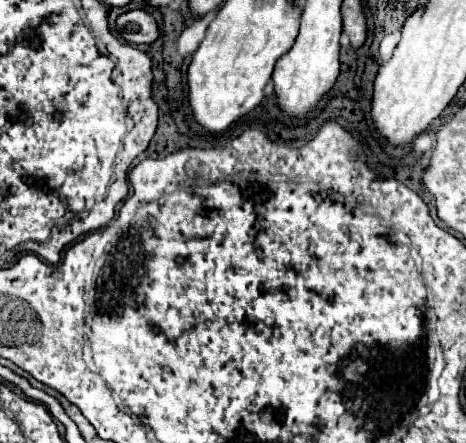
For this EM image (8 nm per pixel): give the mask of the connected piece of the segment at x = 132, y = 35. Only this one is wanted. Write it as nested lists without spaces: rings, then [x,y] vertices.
[[[130,10],[118,16],[116,30],[130,44],[152,44],[160,36],[154,16],[144,10]]]

